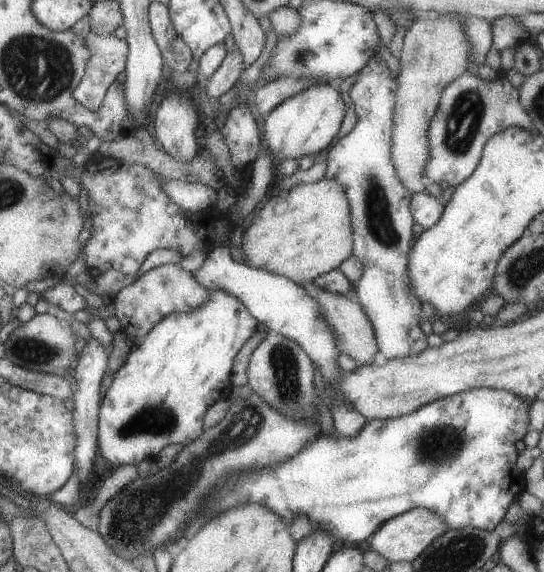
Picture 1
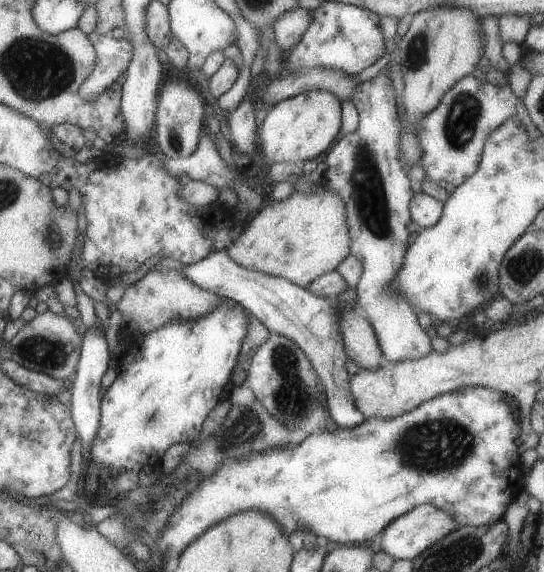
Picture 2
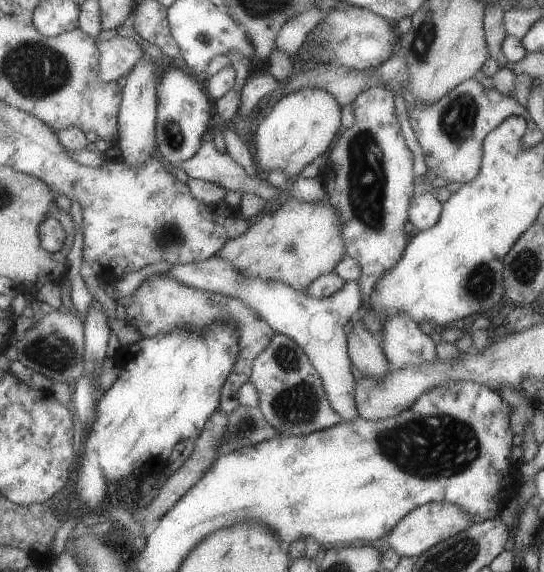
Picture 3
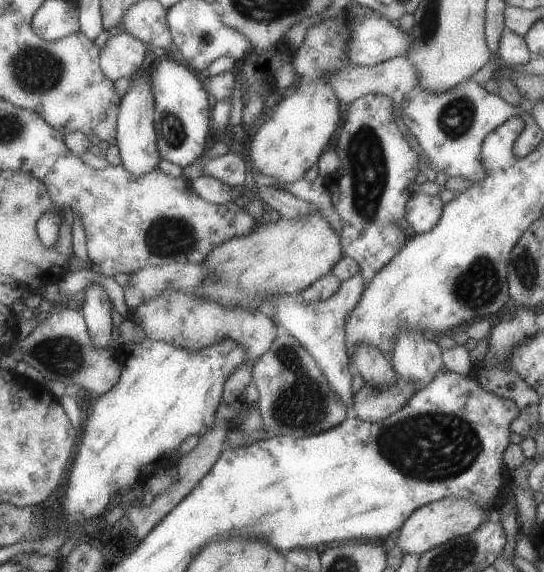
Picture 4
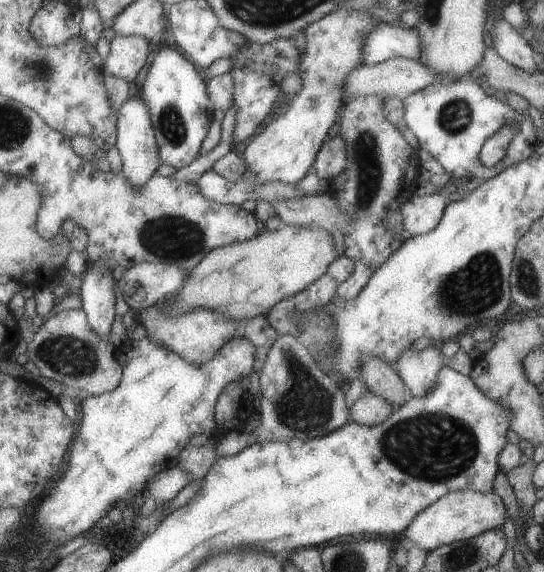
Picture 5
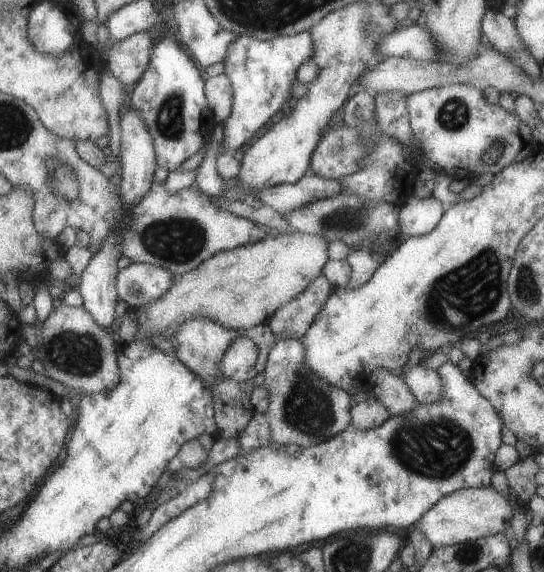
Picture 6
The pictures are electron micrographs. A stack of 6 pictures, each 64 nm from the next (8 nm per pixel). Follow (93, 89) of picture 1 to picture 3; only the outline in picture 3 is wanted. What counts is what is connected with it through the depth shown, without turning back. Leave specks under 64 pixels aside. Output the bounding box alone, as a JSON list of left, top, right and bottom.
[94,35,142,82]

